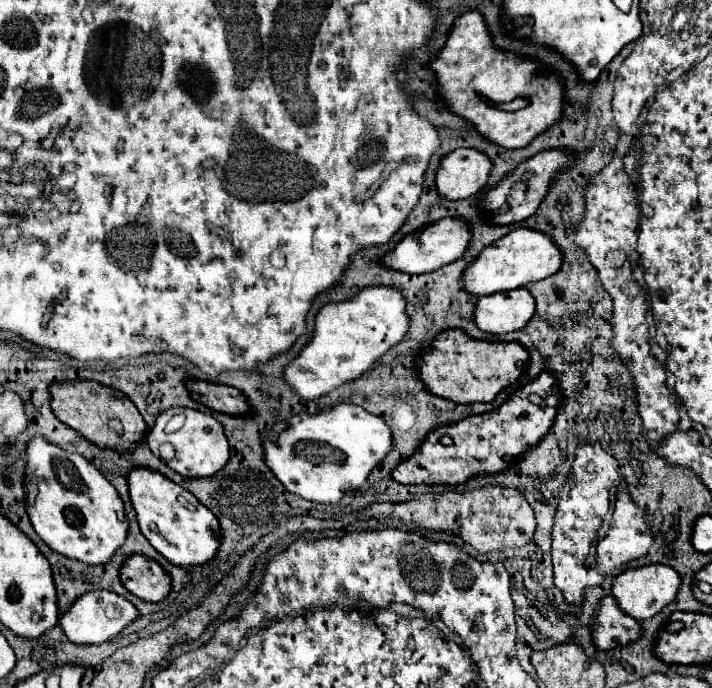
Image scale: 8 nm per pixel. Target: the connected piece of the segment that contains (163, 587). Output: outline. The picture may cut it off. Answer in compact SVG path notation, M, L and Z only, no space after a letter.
M129 556L121 570L123 586L145 602L161 602L171 592L171 576L155 560L145 556Z

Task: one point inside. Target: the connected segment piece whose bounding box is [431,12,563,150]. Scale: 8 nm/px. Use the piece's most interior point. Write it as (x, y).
(470, 66)

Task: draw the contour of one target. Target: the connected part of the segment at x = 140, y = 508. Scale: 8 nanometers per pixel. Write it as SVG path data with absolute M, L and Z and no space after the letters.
M147 468L131 470L127 480L139 528L159 554L163 554L171 564L181 568L201 566L217 556L221 546L219 518L215 518L215 514L207 510L207 506L203 506L191 492L177 486L163 474Z

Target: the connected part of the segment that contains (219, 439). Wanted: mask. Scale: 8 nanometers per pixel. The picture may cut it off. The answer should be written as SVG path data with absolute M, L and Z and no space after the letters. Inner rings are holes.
M183 408L181 410L185 414L185 426L179 432L165 432L165 426L171 418L171 410L165 410L159 420L155 422L155 426L151 428L149 436L147 436L147 444L153 450L155 456L159 456L159 444L161 442L171 442L175 448L175 458L167 462L167 466L179 474L183 474L185 478L209 478L213 474L217 474L219 470L223 470L223 466L227 466L229 458L231 458L231 448L229 442L225 438L223 426L209 414L203 414L199 410L193 408Z

